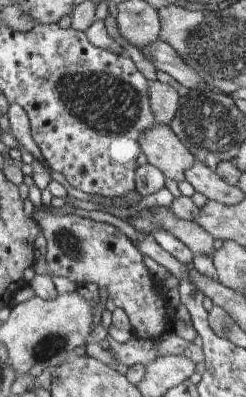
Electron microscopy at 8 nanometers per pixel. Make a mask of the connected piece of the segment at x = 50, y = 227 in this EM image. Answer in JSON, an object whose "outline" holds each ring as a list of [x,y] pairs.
{"outline":[[[39,212],[39,226],[47,240],[46,262],[51,276],[65,276],[78,286],[97,284],[106,288],[109,298],[127,313],[133,336],[159,339],[167,326],[167,304],[153,288],[153,280],[143,264],[141,252],[115,226],[74,214]]]}

